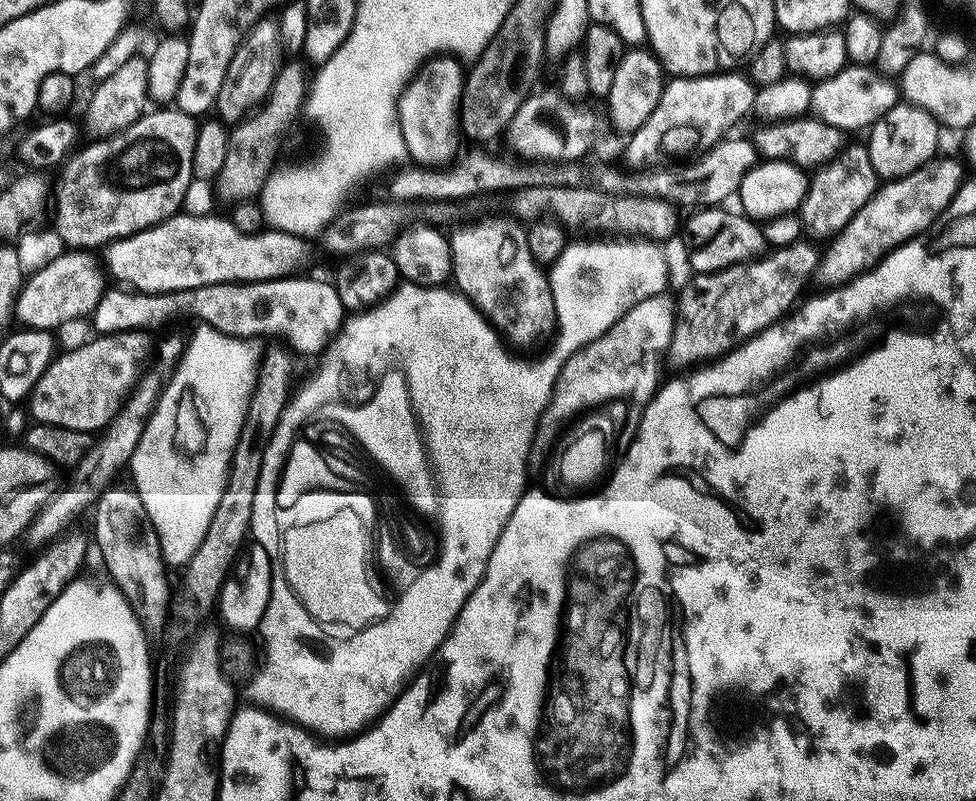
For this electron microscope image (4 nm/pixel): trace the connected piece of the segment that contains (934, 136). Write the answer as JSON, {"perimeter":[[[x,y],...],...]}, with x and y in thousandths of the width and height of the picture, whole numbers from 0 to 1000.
{"perimeter":[[[920,127],[915,135],[908,137],[906,145],[893,155],[888,166],[889,175],[887,174],[891,202],[899,221],[906,227],[919,225],[944,210],[950,200],[960,194],[963,165],[965,166],[965,160],[961,151],[940,130]]]}

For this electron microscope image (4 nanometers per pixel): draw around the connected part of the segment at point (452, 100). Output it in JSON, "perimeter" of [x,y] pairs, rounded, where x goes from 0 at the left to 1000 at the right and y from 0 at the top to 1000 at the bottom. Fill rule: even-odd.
{"perimeter":[[[451,67],[435,76],[407,126],[409,157],[417,196],[429,208],[454,208],[465,196],[465,167],[477,96],[474,81],[462,69]]]}

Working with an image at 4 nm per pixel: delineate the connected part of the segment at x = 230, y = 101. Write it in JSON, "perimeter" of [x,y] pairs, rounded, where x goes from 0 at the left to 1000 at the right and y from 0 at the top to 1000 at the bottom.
{"perimeter":[[[279,22],[265,25],[246,54],[246,61],[240,67],[232,87],[232,97],[223,112],[219,140],[231,156],[245,155],[259,136],[274,125],[281,107],[281,97],[289,84],[287,70],[289,71],[289,56],[286,29]]]}

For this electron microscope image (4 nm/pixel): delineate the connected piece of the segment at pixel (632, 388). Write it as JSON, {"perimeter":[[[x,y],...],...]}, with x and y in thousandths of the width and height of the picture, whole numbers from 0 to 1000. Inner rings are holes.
{"perimeter":[[[684,367],[667,370],[648,381],[622,417],[614,419],[608,429],[584,446],[572,467],[566,499],[553,523],[552,548],[556,551],[566,543],[569,546],[573,529],[581,531],[599,512],[610,511],[607,509],[610,504],[619,504],[622,499],[648,494],[653,507],[663,504],[672,493],[677,473],[676,443],[679,446],[689,429],[694,398],[695,380],[692,373],[688,375]]]}

